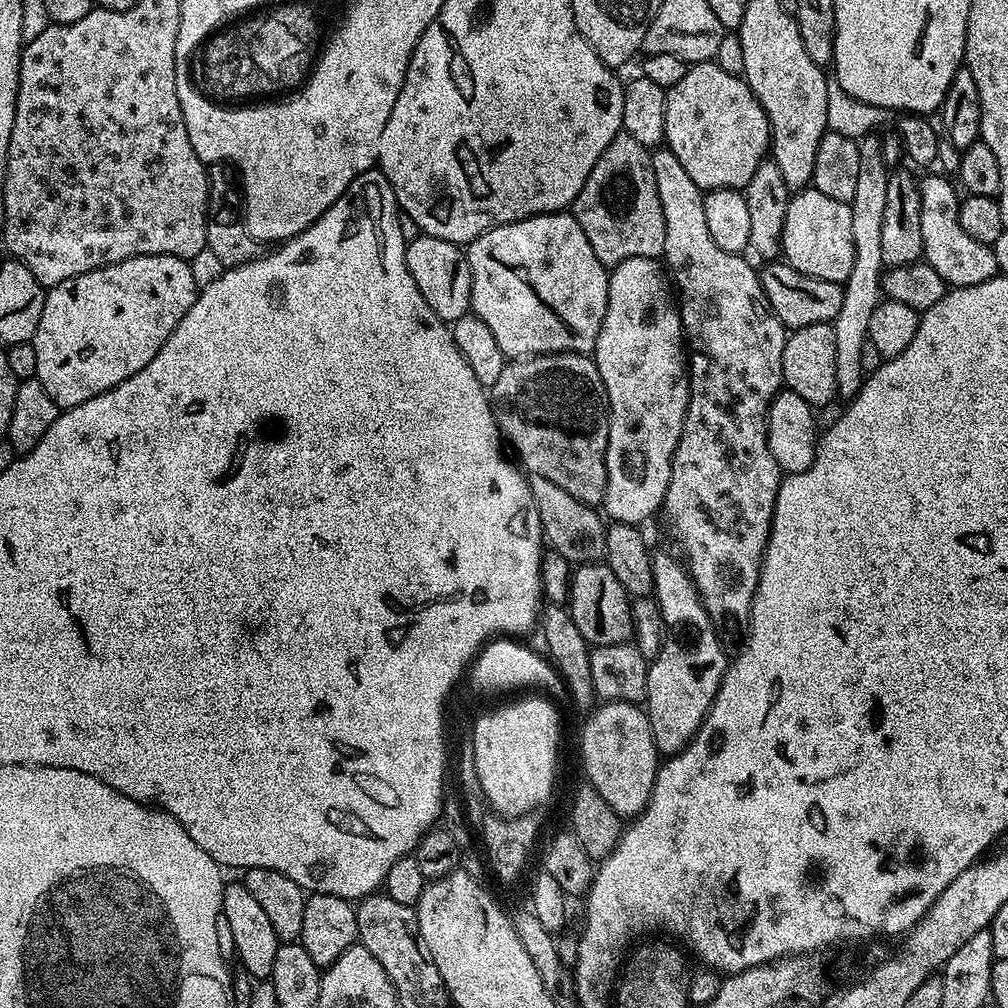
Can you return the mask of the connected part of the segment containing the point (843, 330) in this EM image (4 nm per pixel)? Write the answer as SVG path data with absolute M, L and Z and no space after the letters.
M864 136L859 141L860 161L858 182L852 199L850 230L854 234L854 266L842 285L842 310L838 310L831 326L834 330L834 366L836 367L836 395L841 401L853 400L866 379L862 366L862 346L869 344L870 317L882 299L882 217L886 210L886 182L890 171L880 149L881 137Z

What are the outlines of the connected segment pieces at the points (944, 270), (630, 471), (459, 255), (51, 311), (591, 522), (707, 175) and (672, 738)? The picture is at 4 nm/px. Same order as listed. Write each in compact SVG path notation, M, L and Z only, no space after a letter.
M947 175L923 177L920 180L920 197L922 198L922 242L924 243L923 259L952 288L965 288L966 286L978 286L978 282L986 282L992 276L997 275L996 263L991 247L978 238L972 238L962 228L962 222L958 220L958 207L955 203L944 204L944 200L955 201L958 188L952 184Z
M626 258L626 262L615 265L611 269L608 278L608 301L606 302L606 318L602 318L602 330L598 330L598 338L596 339L596 346L594 349L594 359L596 362L596 369L598 374L602 378L604 383L604 389L608 395L608 441L606 442L606 490L604 491L604 499L602 501L603 511L606 513L609 521L617 524L635 524L637 526L643 525L643 520L648 520L652 515L661 511L664 495L666 490L670 486L670 470L672 469L672 459L674 458L674 450L678 446L678 438L682 434L682 426L684 425L684 419L686 418L686 410L688 409L688 403L690 402L690 382L688 381L688 361L682 355L682 329L680 326L680 310L678 307L677 297L674 295L673 285L670 283L669 273L666 271L665 265L661 263L659 259L651 260L650 258Z
M423 234L407 241L404 249L406 270L410 270L410 278L414 278L414 286L418 286L418 294L426 298L426 306L438 314L438 318L451 322L469 315L472 307L472 275L470 262L465 249L454 242L446 242L446 238L434 238Z
M135 256L86 274L66 278L44 293L44 305L37 332L30 341L38 358L35 379L63 410L82 402L90 402L98 394L118 386L126 378L138 374L170 338L174 326L182 322L186 310L194 306L198 289L188 261L177 256Z
M529 475L527 481L536 503L547 547L562 554L562 558L566 558L573 566L599 561L604 554L605 517L593 505L578 502L578 498L566 494L562 486L554 486L550 478Z
M714 62L693 63L682 78L682 82L678 82L672 88L667 89L666 95L668 97L668 101L666 102L666 130L664 131L666 147L672 151L674 158L678 158L678 162L682 162L686 174L690 174L690 178L702 190L711 190L714 188L738 188L743 190L750 182L750 178L758 170L758 166L765 163L766 157L770 152L770 141L772 138L772 131L768 129L766 114L762 110L758 98L754 98L754 94L746 81L740 76L726 74L726 70L722 70Z
M657 551L652 558L654 599L664 622L664 641L662 650L648 666L646 711L656 751L664 758L683 752L684 747L695 738L708 716L708 707L714 702L730 663L730 656L720 645L721 633L708 617L685 561L677 556Z

